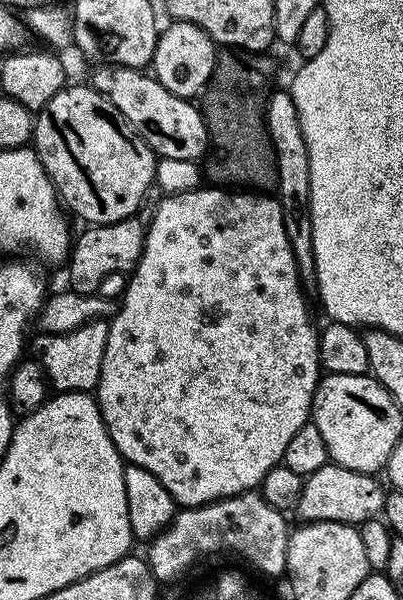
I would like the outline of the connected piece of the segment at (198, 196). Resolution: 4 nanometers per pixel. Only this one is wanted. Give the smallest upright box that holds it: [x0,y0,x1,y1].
[96,188,320,508]

